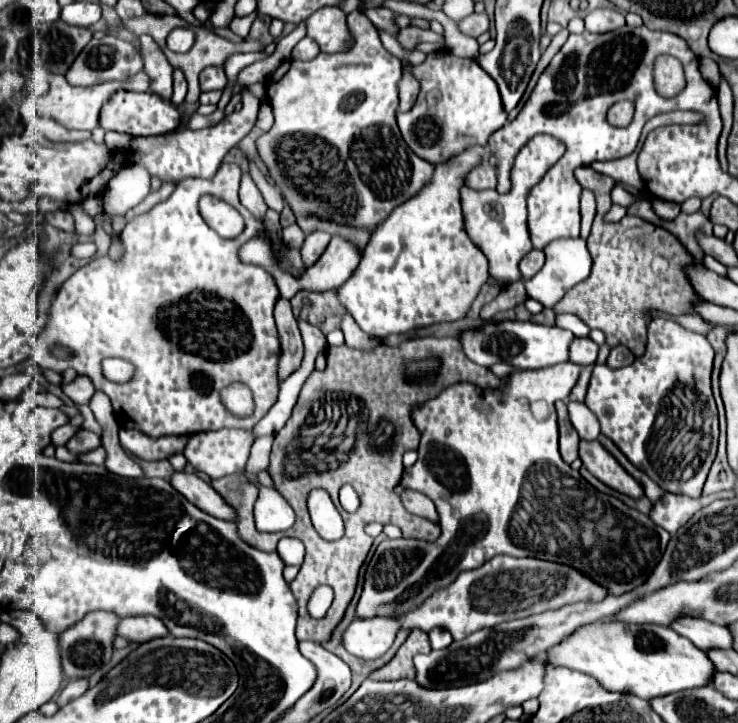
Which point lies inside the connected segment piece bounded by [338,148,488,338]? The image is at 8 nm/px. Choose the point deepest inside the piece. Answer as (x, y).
(419, 267)

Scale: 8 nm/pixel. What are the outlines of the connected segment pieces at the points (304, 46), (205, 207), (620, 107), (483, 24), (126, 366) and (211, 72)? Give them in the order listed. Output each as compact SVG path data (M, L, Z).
M302 38L294 50L292 50L292 60L312 60L318 56L318 44L312 40L312 38Z
M202 196L198 208L200 208L200 214L204 216L206 224L224 238L234 238L244 230L242 216L220 198Z
M615 103L607 113L608 122L614 126L614 116L617 116L617 125L625 127L625 121L630 121L631 115L634 115L634 104L627 103Z
M486 12L484 14L472 14L472 16L464 18L462 22L458 22L458 26L464 34L478 38L480 34L484 34L488 30L488 16L486 16Z
M104 358L100 366L104 372L104 378L114 379L117 383L127 382L132 378L135 371L130 362L120 360L120 358Z
M206 68L200 72L200 90L224 90L226 86L226 74L222 68Z

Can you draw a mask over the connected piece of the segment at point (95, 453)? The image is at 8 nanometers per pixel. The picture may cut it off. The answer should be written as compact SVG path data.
M96 448L96 450L92 450L92 452L84 454L84 456L78 456L78 458L80 458L80 462L86 462L86 464L98 464L98 466L102 466L102 464L104 464L104 456L106 456L104 448Z

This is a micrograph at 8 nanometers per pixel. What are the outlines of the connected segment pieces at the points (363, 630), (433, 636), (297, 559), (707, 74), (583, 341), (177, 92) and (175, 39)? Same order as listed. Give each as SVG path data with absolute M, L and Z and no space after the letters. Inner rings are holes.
M392 616L356 618L344 632L344 648L358 658L380 658L392 646L400 626L402 620L392 620Z
M434 628L430 634L430 646L432 650L442 650L442 648L448 648L452 644L452 636L448 630L444 628Z
M283 537L277 544L277 552L285 565L301 565L305 556L305 547L302 541Z
M712 58L710 60L700 60L700 72L702 72L704 80L708 80L708 82L720 82L718 64Z
M574 338L570 344L570 362L580 366L594 364L598 356L598 346L590 338Z
M174 70L174 96L172 96L172 104L182 104L186 98L186 80L184 74L180 70Z
M176 28L170 32L168 36L168 48L174 50L174 52L188 52L194 44L194 34L186 28Z

